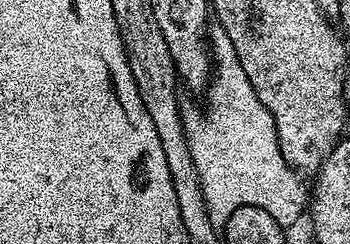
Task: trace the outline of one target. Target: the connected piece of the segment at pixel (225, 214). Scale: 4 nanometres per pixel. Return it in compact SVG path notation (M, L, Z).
M217 28L214 29L213 34L213 58L217 61L217 75L212 78L208 83L209 95L205 98L205 111L202 114L189 114L186 113L183 118L183 133L185 135L185 144L191 156L191 160L195 164L195 172L197 173L197 179L201 185L201 195L205 201L205 212L209 215L209 224L214 228L224 227L226 220L231 216L231 212L235 212L235 208L243 208L244 206L264 206L265 209L274 212L281 212L284 206L289 206L289 214L293 218L297 218L306 213L307 210L307 194L301 191L302 179L299 177L298 171L294 170L288 162L285 161L285 157L281 154L281 146L277 143L277 129L273 123L273 117L271 112L267 112L267 108L259 100L259 96L255 96L255 88L251 88L251 80L247 80L247 72L243 72L243 68L239 64L237 59L237 53L235 48L231 44L231 40L225 35L224 30Z

